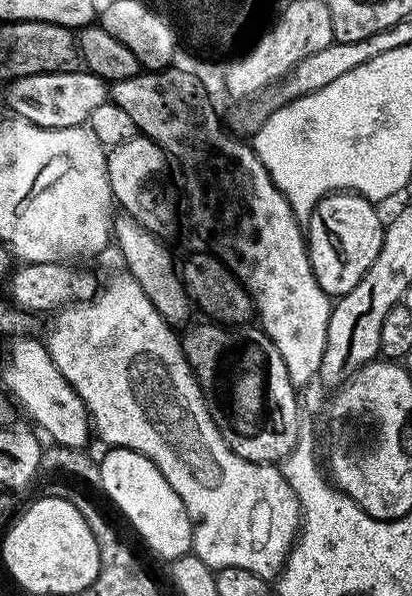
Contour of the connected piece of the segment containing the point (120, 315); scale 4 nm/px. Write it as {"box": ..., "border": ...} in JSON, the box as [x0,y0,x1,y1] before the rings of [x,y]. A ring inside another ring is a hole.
{"box":[47,275,303,578],"border":[[[128,275],[117,277],[114,281],[107,282],[106,285],[104,282],[98,288],[96,296],[91,298],[90,301],[68,304],[53,318],[55,319],[53,326],[49,329],[49,341],[47,340],[49,354],[53,357],[55,367],[59,367],[59,371],[67,379],[67,383],[71,383],[71,387],[75,387],[79,399],[83,399],[85,412],[89,414],[92,432],[96,436],[98,433],[106,441],[106,446],[130,449],[147,459],[151,459],[151,463],[155,463],[159,467],[159,471],[165,476],[167,483],[171,483],[171,487],[177,492],[181,502],[185,504],[185,508],[189,511],[189,517],[193,521],[192,552],[207,567],[214,571],[222,569],[249,569],[252,573],[258,573],[260,577],[272,578],[273,561],[281,561],[285,556],[286,560],[290,556],[295,542],[298,540],[299,530],[303,525],[301,500],[298,499],[297,492],[289,486],[284,472],[276,464],[256,465],[253,461],[248,461],[239,455],[235,455],[235,451],[229,446],[226,434],[223,432],[218,418],[214,416],[206,402],[205,393],[201,390],[201,383],[197,380],[196,373],[193,372],[193,368],[187,363],[185,353],[181,350],[178,334],[173,334],[176,333],[174,326],[169,325],[155,311],[151,301],[143,295],[139,283],[135,283],[135,279]]]}

